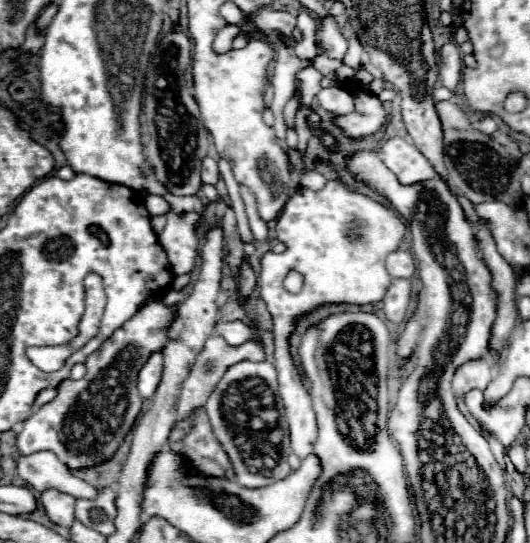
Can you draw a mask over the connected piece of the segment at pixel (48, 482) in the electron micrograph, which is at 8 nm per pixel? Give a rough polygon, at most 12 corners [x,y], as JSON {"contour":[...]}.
{"contour":[[50,451],[16,457],[36,491],[58,489],[90,499],[96,489],[74,477]]}

